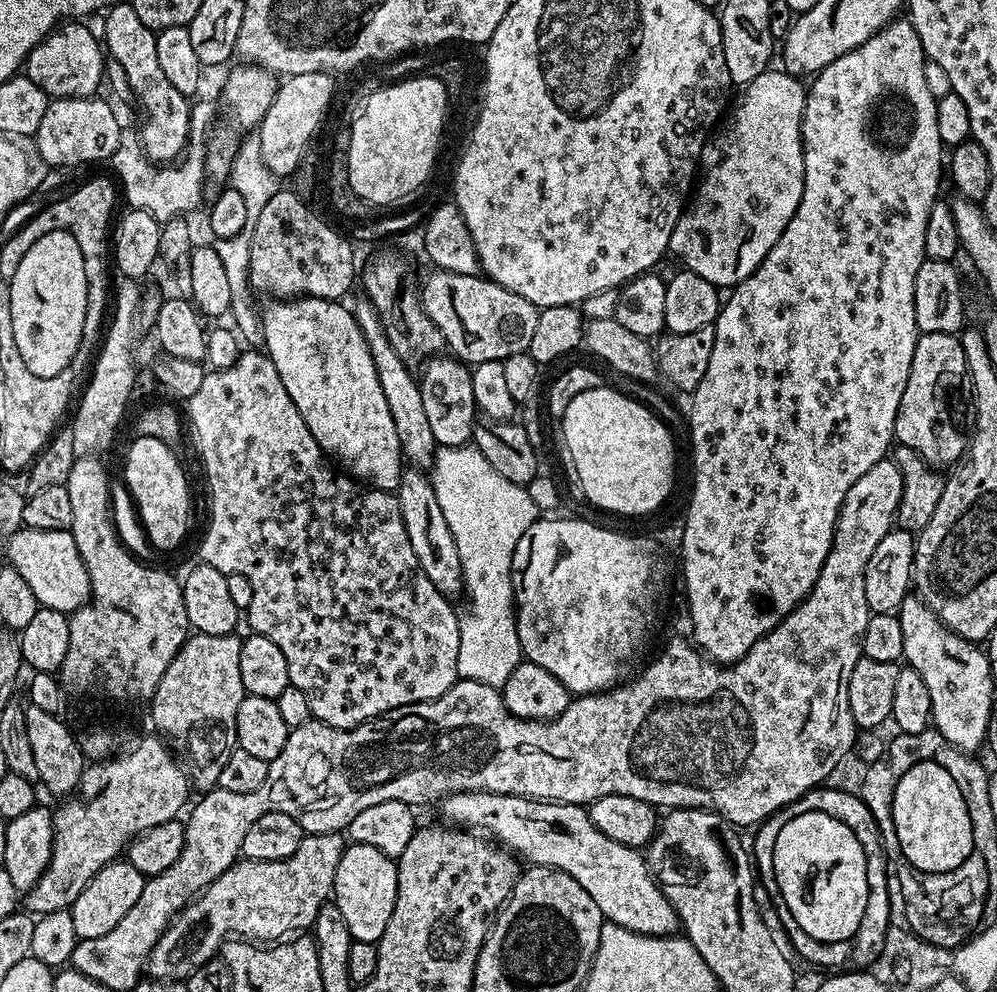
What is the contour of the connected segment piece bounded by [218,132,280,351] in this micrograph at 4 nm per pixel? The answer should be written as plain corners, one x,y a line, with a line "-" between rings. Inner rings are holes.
249,133
241,139
240,147
236,151
236,157
232,161
232,170
229,176
230,186
238,190
238,194
245,199
246,205
246,224
234,238
219,241
219,258
222,260
222,266
225,267
226,274
229,278
230,287
230,306
229,317
237,335
241,341
251,351
261,351
265,344
265,332
263,321
258,313
258,308
254,306
255,295
252,287
248,282
248,268
250,260
250,247
254,238
255,224
258,223
258,217
262,214
263,207
270,198
279,191
280,182
278,177
265,166
262,160
261,140
257,133

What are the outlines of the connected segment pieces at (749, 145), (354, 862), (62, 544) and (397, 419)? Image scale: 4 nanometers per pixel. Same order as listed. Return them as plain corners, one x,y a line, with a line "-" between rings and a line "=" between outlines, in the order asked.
783,70
758,74
754,82
743,85
741,92
744,93
740,101
731,105
718,130
704,141
694,195
681,212
674,226
674,234
670,234
668,247
671,255
676,255
687,271
706,278
706,282
716,287
741,284
750,274
754,274
766,254
770,254
774,242
782,238
782,230
786,230
790,218
794,218
798,202
802,202
804,143
800,137
800,127
806,88
800,83
797,77
=
349,843
338,862
338,874
334,874
332,896
342,910
342,918
346,918
346,926
350,926
353,940
376,944
386,930
386,922
390,922
390,914
394,914
394,902
398,894
398,874
396,860
382,854
382,850
374,850
374,846
=
21,527
7,540
6,554
7,563
18,570
22,578
26,578
26,583
30,590
34,590
34,598
41,608
71,614
88,603
92,594
90,578
71,531
=
360,298
356,308
354,307
354,315
370,346
374,370
378,370
378,382
382,382
382,394
386,394
386,404
390,406
390,416
394,418
394,430
398,430
400,451
403,452
405,461
411,462
415,467
421,470
431,469
438,445
422,403
419,379
414,375
413,369
404,364
398,354
394,354
394,346
390,346
390,338
386,338
386,330
382,330
380,315
369,300

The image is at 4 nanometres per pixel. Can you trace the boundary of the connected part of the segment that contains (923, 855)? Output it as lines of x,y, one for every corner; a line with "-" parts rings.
924,760
903,774
894,790
893,810
890,813
896,840
903,859
920,872
949,872
974,854
974,830
966,798
958,790
958,782
942,766

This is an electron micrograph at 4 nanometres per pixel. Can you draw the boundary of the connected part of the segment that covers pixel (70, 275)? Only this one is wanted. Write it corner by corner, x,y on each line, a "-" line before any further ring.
52,232
34,242
18,263
10,283
10,318
14,342
22,362
38,378
54,378
66,366
82,341
87,310
87,282
82,252
70,233

